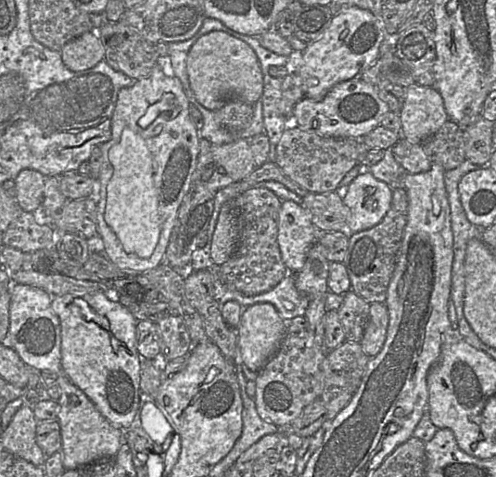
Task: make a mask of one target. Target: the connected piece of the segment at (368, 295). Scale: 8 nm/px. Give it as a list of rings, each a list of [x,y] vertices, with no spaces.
[[[390,208],[376,226],[353,233],[348,238],[348,248],[343,264],[350,279],[350,290],[369,304],[384,303],[386,300],[406,222],[407,214]]]

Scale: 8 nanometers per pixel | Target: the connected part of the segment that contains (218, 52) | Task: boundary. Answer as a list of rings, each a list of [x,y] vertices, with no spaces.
[[[210,31],[197,39],[189,50],[186,66],[195,98],[206,109],[216,111],[231,98],[251,105],[261,99],[263,74],[256,53],[247,43],[224,31]]]

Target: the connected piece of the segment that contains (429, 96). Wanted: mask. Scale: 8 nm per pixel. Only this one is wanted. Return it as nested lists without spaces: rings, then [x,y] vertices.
[[[415,83],[406,91],[399,118],[401,138],[422,144],[444,125],[448,115],[441,95],[434,87]]]

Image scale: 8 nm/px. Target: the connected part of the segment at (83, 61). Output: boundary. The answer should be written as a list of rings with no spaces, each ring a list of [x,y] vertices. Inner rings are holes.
[[[96,29],[82,33],[60,50],[65,66],[75,72],[94,67],[104,59],[105,49]]]

